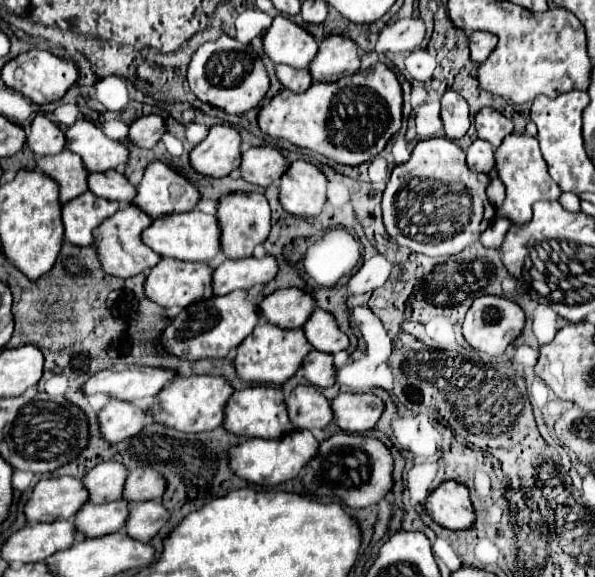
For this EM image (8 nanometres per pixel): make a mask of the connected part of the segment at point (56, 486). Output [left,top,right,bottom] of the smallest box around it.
[26,476,88,522]

